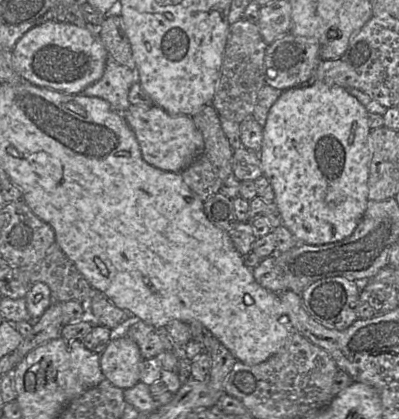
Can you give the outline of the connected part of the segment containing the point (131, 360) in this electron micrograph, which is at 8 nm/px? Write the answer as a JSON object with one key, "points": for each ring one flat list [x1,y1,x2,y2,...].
{"points":[[129,337,112,339,100,354,100,368,108,381,122,390,140,381,143,358,138,345]]}

